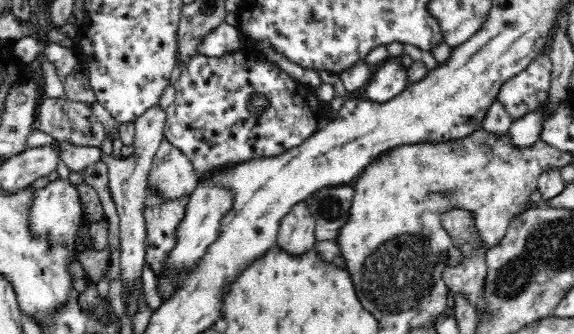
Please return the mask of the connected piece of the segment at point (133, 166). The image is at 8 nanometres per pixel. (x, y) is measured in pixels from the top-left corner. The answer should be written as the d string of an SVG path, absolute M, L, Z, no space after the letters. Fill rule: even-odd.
M159 103L154 105L149 111L146 111L135 122L135 137L133 139L133 151L127 158L116 157L114 155L102 155L102 162L108 166L108 177L111 194L115 201L117 214L120 224L120 265L122 270L121 279L123 285L127 285L130 291L128 299L128 311L131 314L136 313L136 279L140 279L142 265L148 249L146 245L147 227L144 217L145 201L148 191L148 176L152 167L152 162L162 140L165 138L163 129L167 119L166 109L162 109Z

